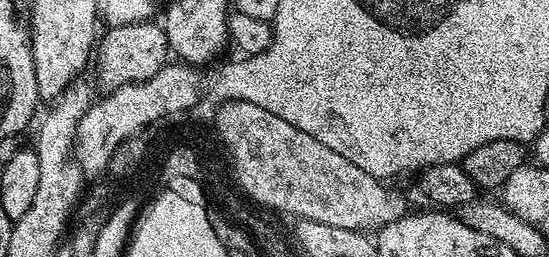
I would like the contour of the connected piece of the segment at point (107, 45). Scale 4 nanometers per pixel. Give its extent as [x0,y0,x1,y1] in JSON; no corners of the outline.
[95,20,171,90]

